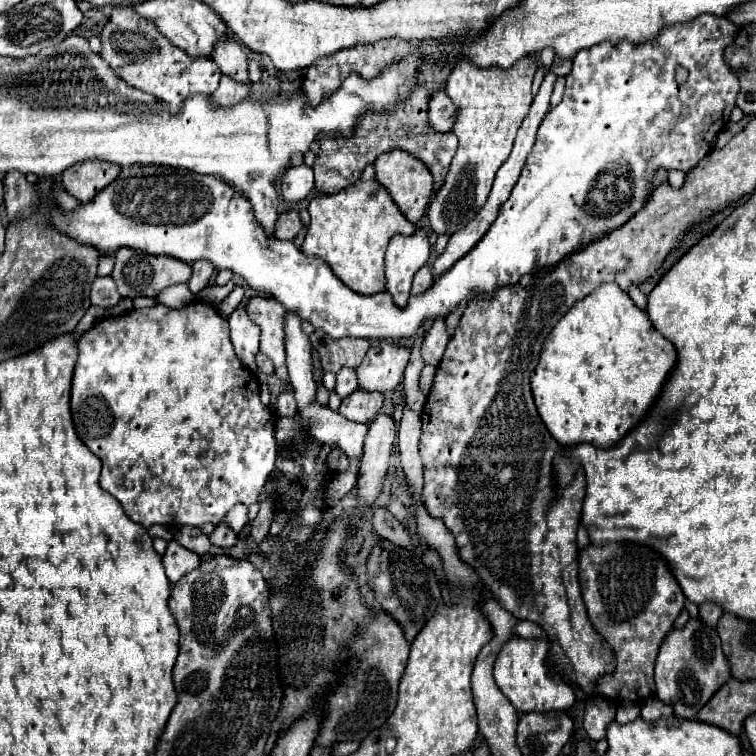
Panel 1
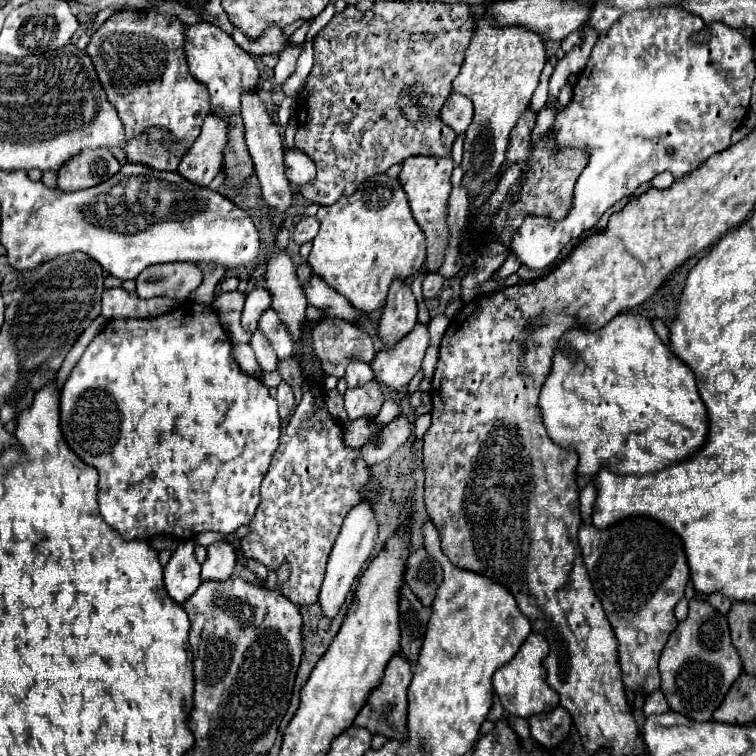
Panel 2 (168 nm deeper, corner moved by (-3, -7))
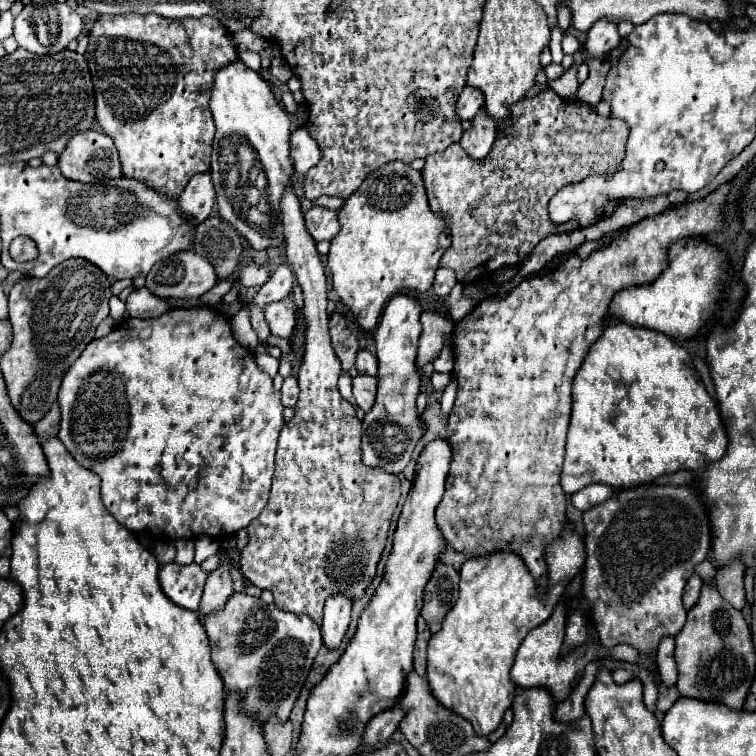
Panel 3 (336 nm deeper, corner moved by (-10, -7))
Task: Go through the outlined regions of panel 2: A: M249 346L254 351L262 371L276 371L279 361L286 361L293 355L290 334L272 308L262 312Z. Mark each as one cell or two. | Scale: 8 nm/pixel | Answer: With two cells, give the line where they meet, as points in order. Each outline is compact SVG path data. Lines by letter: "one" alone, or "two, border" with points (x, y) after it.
A: two, border (258, 329), (270, 345), (279, 360)

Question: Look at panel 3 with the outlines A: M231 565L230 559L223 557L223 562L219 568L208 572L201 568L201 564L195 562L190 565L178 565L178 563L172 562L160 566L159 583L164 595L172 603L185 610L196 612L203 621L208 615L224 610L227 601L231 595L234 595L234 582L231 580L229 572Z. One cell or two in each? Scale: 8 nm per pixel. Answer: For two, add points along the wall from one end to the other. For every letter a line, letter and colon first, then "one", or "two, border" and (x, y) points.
A: two, border (210, 572), (203, 585), (196, 612)

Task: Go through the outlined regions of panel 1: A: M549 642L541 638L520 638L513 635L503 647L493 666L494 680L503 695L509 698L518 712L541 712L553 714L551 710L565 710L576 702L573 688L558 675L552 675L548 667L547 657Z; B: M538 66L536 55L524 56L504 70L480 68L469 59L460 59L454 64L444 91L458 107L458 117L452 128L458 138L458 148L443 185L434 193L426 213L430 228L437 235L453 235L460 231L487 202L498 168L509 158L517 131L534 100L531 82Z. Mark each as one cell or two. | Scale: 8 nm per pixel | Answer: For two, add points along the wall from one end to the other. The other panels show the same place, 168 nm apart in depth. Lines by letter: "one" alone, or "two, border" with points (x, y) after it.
A: one
B: one

